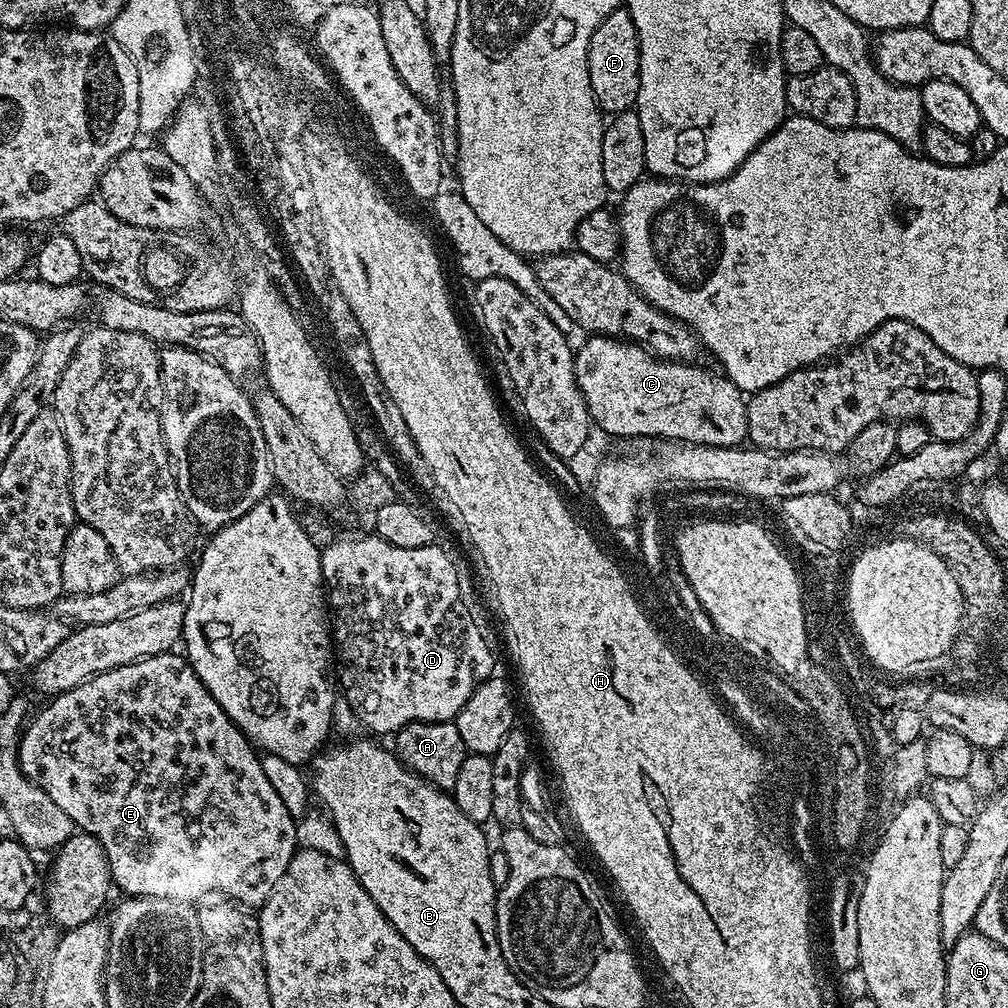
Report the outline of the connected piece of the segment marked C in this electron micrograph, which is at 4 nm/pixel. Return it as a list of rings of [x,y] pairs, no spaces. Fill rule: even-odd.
[[[595,334],[587,337],[581,348],[575,349],[576,358],[576,381],[580,387],[580,393],[584,396],[584,401],[588,407],[588,414],[592,417],[592,423],[597,429],[609,432],[612,436],[632,436],[631,438],[657,438],[661,436],[664,442],[683,442],[684,444],[705,444],[711,448],[734,448],[743,445],[748,440],[748,423],[746,422],[746,410],[748,402],[745,393],[741,392],[734,382],[723,374],[715,376],[712,372],[707,372],[704,368],[699,368],[696,362],[681,362],[679,360],[661,360],[658,356],[653,356],[647,347],[621,340],[614,336],[598,336]]]

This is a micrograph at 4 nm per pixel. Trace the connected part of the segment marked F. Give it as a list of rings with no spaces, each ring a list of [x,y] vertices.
[[[627,8],[613,10],[594,30],[588,47],[590,90],[601,113],[615,114],[635,109],[640,85],[640,43]]]

